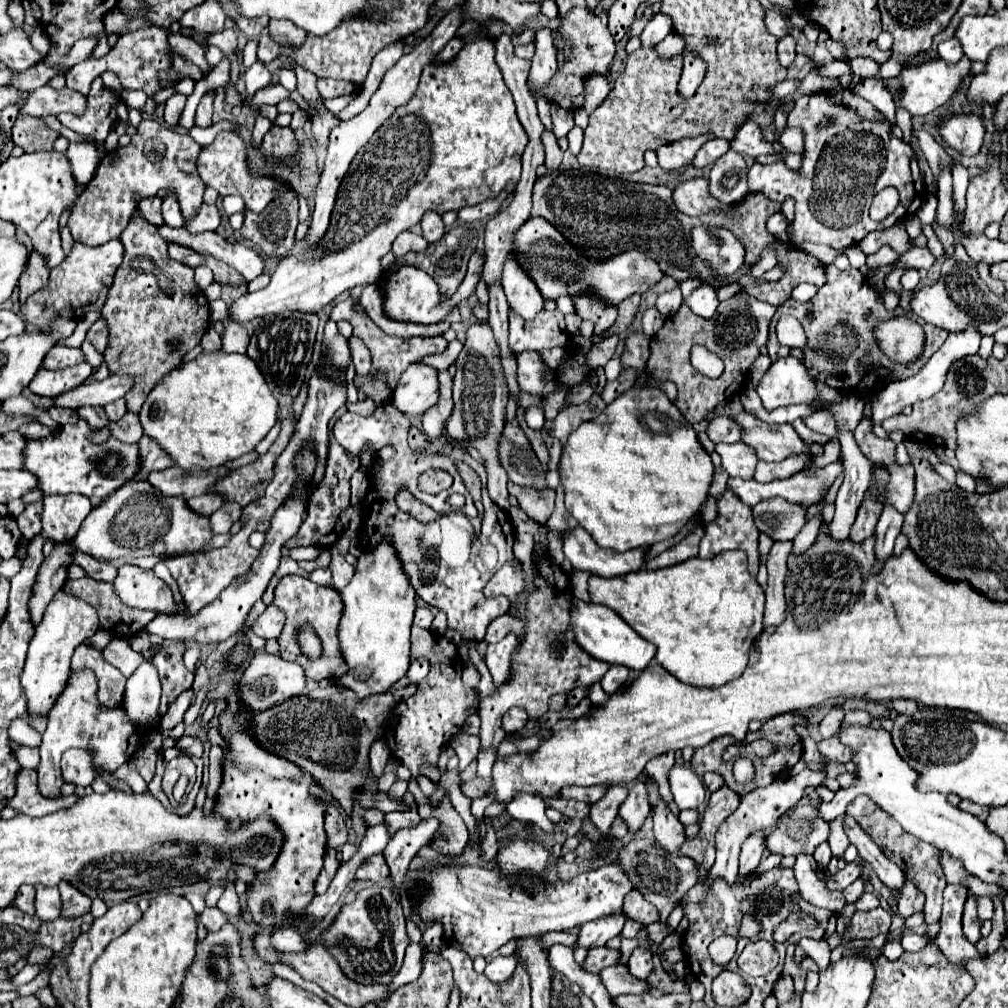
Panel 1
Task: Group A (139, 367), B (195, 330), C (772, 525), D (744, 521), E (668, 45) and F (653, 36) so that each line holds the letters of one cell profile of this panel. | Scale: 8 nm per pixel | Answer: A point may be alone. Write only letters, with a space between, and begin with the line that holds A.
A B
C
D
E
F

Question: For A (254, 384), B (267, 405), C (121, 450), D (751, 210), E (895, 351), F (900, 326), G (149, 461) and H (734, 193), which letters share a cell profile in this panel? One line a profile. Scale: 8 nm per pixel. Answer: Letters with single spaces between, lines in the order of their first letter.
A B
C
D
E F
G
H

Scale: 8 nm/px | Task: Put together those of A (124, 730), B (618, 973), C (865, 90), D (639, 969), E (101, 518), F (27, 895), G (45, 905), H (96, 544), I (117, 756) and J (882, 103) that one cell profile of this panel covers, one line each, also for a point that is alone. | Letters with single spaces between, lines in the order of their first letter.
A I
B
C J
D
E H
F
G

